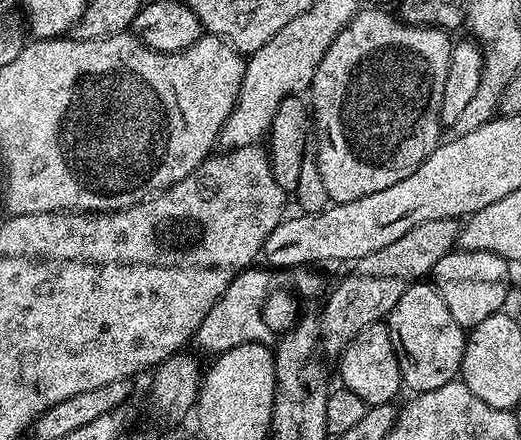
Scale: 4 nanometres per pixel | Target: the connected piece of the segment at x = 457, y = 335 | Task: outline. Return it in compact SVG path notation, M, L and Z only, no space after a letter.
M432 284L412 285L389 312L387 324L406 390L413 389L409 391L414 394L435 391L435 387L443 387L460 374L467 333L455 323L447 303L443 303Z

